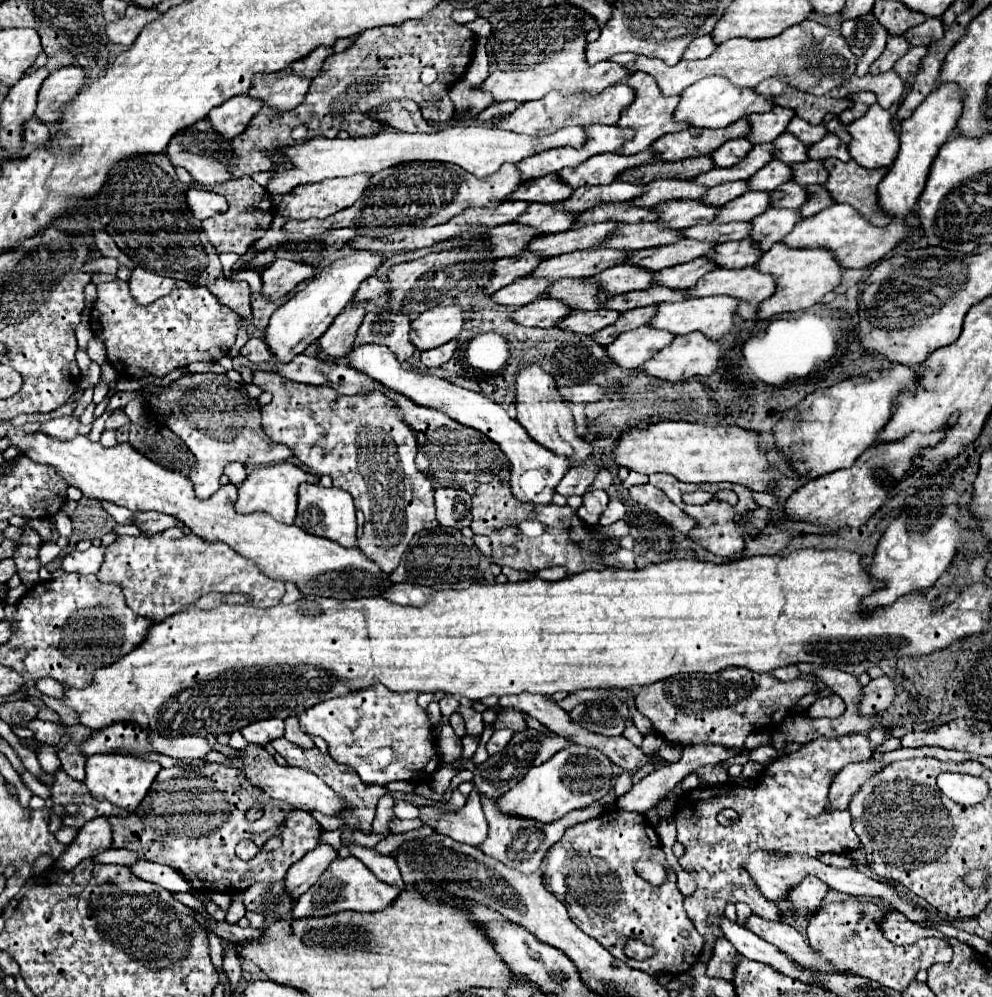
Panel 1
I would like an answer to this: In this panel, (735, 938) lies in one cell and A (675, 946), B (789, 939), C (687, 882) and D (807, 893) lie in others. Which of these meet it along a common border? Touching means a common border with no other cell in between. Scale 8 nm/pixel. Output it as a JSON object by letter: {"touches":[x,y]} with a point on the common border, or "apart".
{"A":"apart","B":{"touches":[773,945]},"C":"apart","D":"apart"}

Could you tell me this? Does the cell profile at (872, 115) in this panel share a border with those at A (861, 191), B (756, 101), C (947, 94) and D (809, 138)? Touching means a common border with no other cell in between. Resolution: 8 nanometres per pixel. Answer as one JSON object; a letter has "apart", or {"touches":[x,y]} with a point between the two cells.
{"A":{"touches":[867,167]},"B":"apart","C":{"touches":[899,145]},"D":"apart"}

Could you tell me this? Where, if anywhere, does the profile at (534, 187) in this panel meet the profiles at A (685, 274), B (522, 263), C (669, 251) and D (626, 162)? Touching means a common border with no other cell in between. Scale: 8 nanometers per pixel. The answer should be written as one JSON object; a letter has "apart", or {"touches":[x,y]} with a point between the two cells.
{"A":"apart","B":"apart","C":"apart","D":{"touches":[565,181]}}

